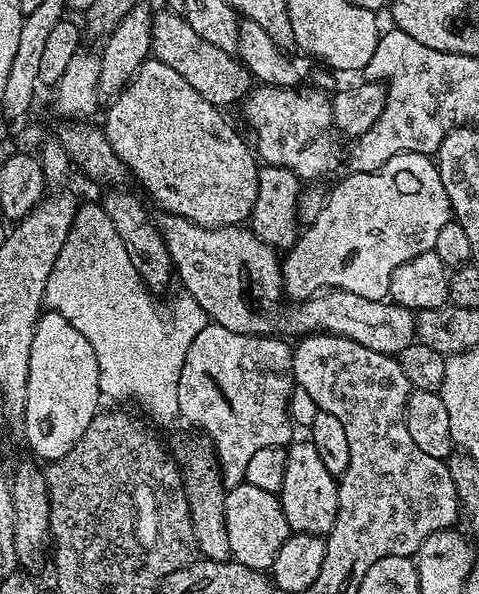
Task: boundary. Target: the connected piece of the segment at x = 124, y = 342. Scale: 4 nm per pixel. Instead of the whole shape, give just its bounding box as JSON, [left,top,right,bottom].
[46,201,209,422]

